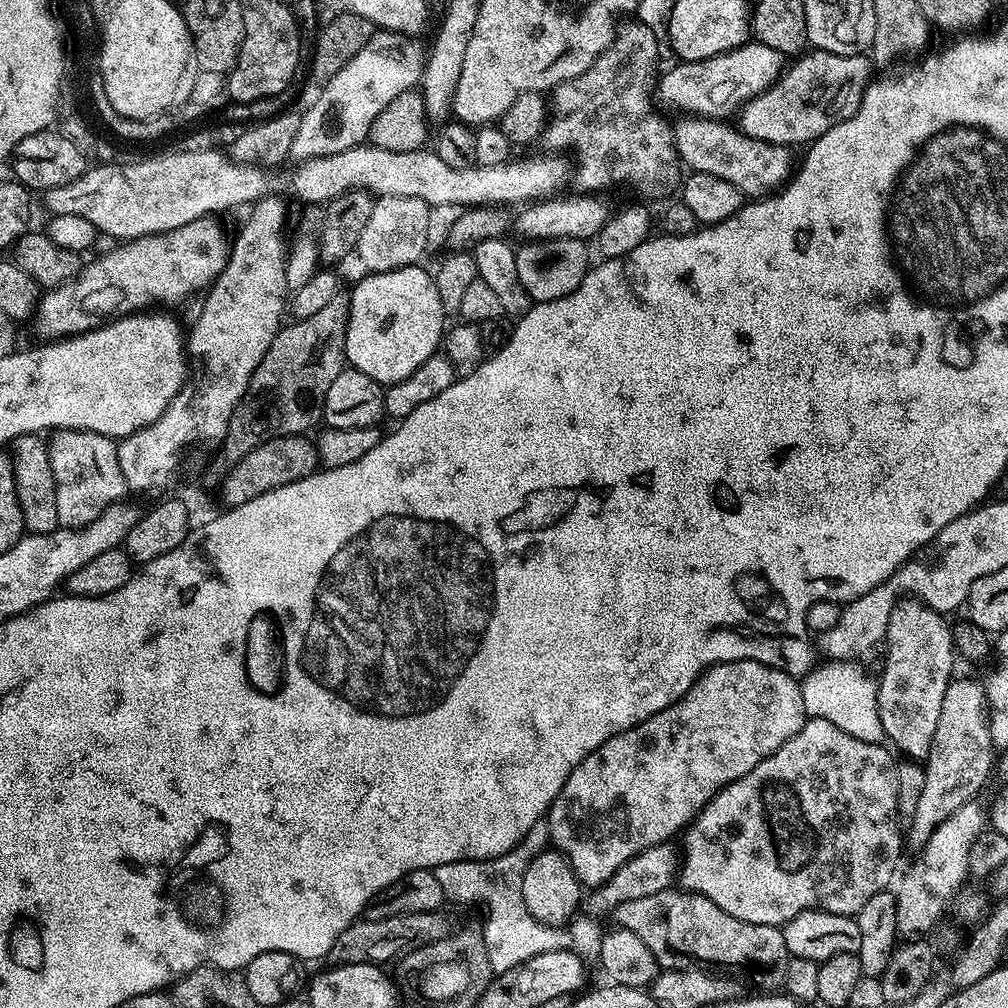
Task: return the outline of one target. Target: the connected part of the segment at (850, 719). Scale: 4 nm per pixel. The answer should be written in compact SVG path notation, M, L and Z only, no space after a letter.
M828 662L825 668L817 667L800 684L805 717L821 716L826 722L834 722L838 730L846 730L862 742L879 744L885 739L882 718L878 718L877 681L868 677L860 662Z

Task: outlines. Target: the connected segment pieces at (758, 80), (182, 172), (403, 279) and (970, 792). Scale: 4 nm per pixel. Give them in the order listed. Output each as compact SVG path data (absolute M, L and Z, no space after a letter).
M749 42L709 60L685 60L659 77L656 96L668 108L692 118L728 118L758 94L771 88L784 74L786 58L778 50Z
M214 148L194 153L173 150L165 156L137 159L130 165L97 163L74 182L47 189L46 196L52 216L78 214L78 218L86 218L86 222L94 225L97 233L104 235L105 232L108 236L117 236L117 241L127 242L139 240L141 236L154 236L157 232L169 232L178 226L186 226L186 222L203 220L216 214L212 212L228 212L243 204L251 206L269 195L268 176L265 169L254 164L239 164L231 155Z
M409 266L407 268L395 268L392 272L373 272L365 275L365 280L360 280L356 284L356 289L351 289L350 299L348 302L348 329L346 330L346 346L344 347L344 355L347 363L351 367L357 368L362 374L366 374L370 378L374 378L382 386L393 384L394 382L402 382L406 378L410 378L410 374L414 374L414 370L418 370L418 366L422 366L422 362L426 362L426 358L437 355L438 349L441 347L446 331L446 313L442 306L442 298L438 298L438 290L436 282L431 271L423 272L420 266Z
M954 678L946 686L946 698L942 700L942 715L938 718L938 730L923 765L926 787L918 810L910 818L912 840L923 846L938 825L954 814L968 800L981 795L988 775L994 772L994 745L988 694L983 683L976 680Z

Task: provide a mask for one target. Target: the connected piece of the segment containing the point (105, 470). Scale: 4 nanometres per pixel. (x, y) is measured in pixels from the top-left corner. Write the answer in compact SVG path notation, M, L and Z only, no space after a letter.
M60 430L50 440L48 457L54 470L58 494L58 522L62 528L84 529L112 504L125 499L122 466L118 466L117 441L93 432Z

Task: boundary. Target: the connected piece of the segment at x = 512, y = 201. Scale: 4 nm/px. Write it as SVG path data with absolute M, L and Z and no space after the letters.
M365 142L350 150L329 156L309 156L301 159L292 172L288 188L304 206L324 206L352 188L365 189L377 197L405 196L424 200L430 206L458 206L463 210L482 204L501 206L539 202L559 193L564 184L564 160L560 156L532 156L529 160L509 158L498 166L455 168L446 166L434 150L382 150Z

